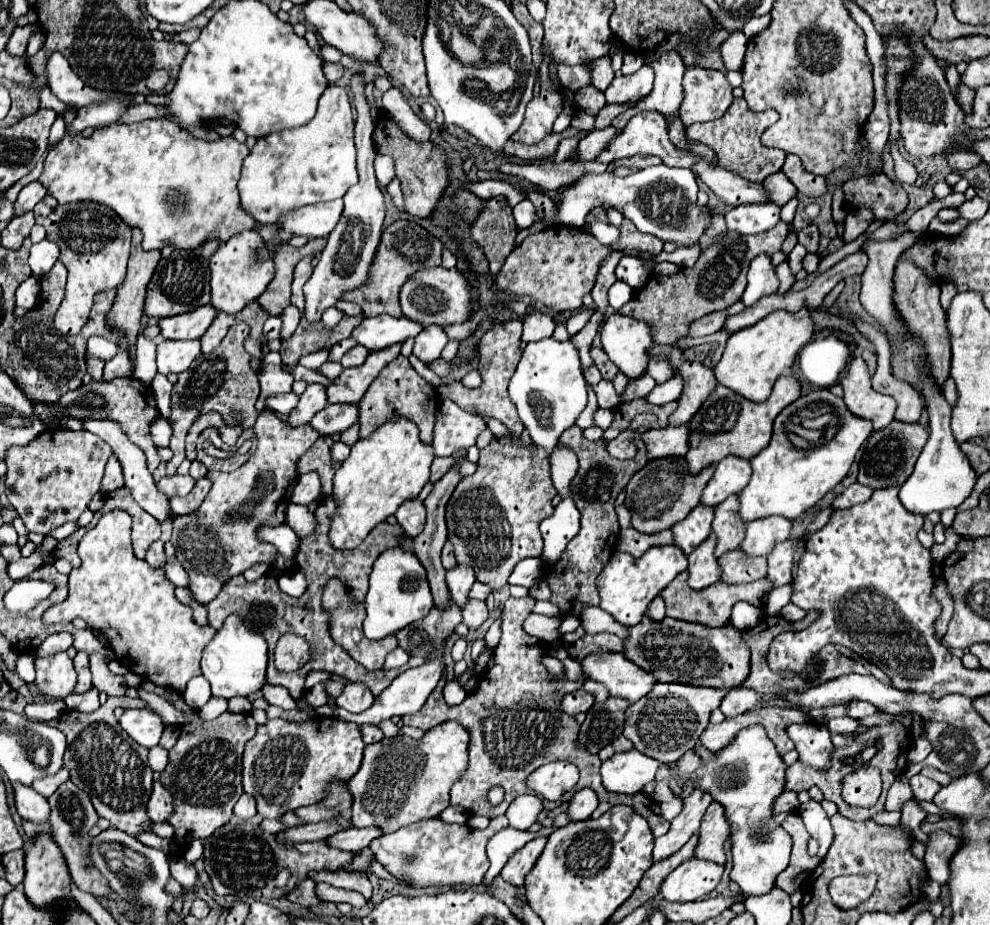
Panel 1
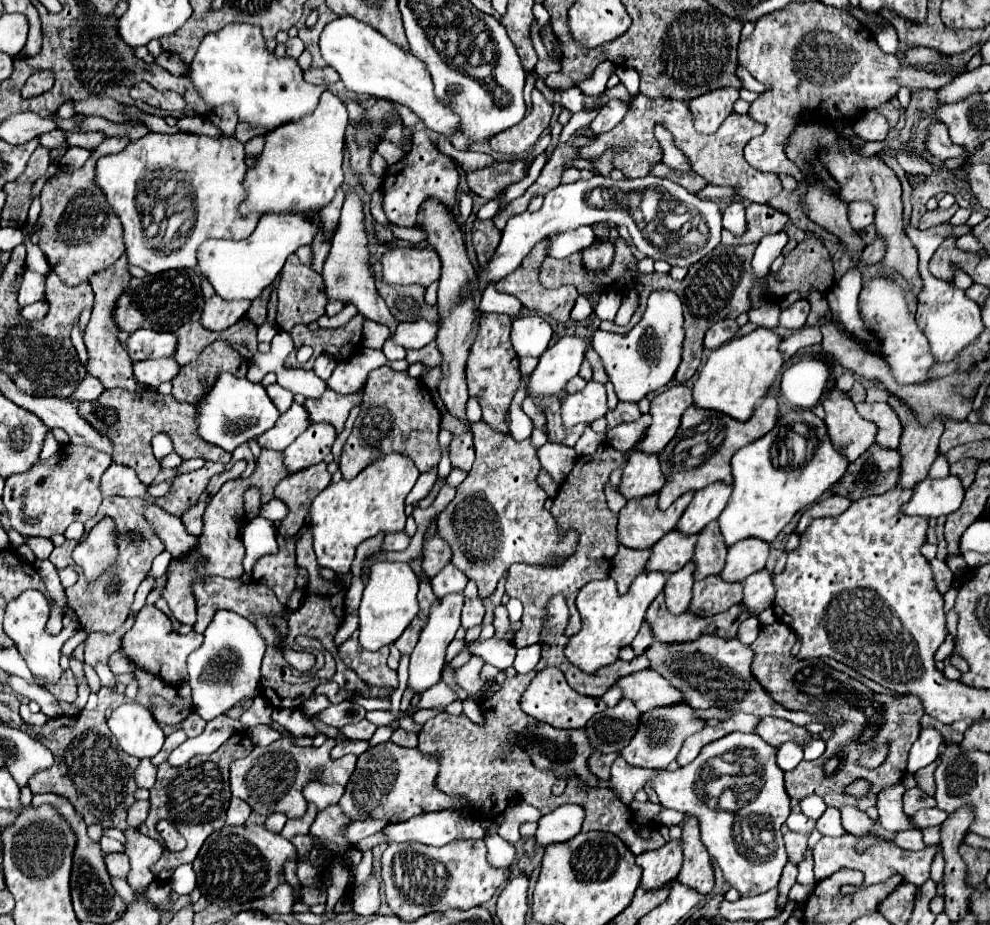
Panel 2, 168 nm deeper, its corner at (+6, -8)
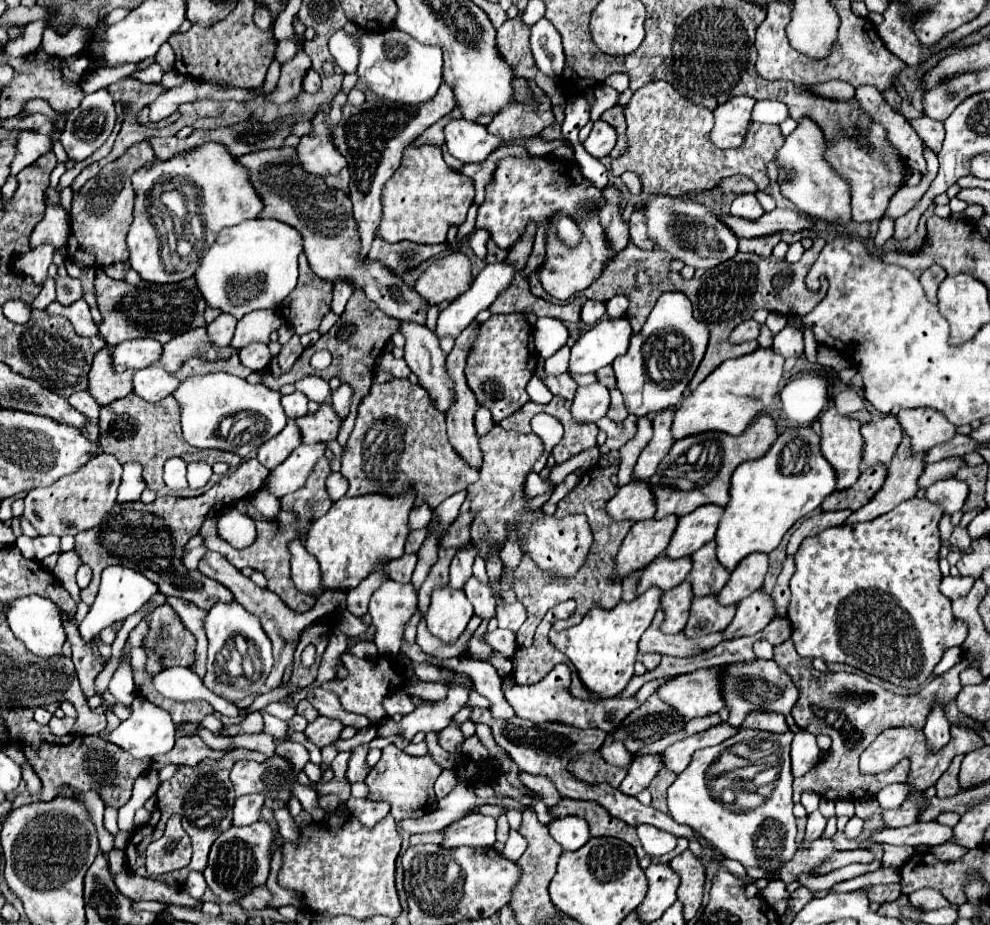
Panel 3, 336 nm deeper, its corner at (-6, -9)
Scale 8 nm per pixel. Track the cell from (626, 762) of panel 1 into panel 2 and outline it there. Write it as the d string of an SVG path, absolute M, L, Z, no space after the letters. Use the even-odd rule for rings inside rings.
M731 732L707 746L701 748L695 762L675 770L675 772L655 772L627 766L627 762L617 756L611 766L611 786L615 796L621 802L631 804L637 790L641 790L647 782L655 788L661 806L679 810L681 814L689 814L699 820L701 842L707 848L709 856L717 860L723 870L725 880L741 892L741 896L757 896L779 884L781 870L787 862L785 842L781 834L781 826L785 824L791 806L789 796L783 784L783 770L775 762L777 748L767 744L757 734ZM727 752L743 752L739 758L739 782L735 784L713 784L715 770L711 766L713 758L721 758Z

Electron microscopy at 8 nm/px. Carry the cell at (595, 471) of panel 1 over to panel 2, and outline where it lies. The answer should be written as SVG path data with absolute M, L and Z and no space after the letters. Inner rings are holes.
M601 444L599 448L597 448L597 452L591 456L591 458L579 458L577 462L575 462L575 466L573 466L573 470L569 472L569 476L565 478L565 482L561 484L561 488L559 488L559 494L553 498L553 506L551 506L551 514L557 518L557 522L559 522L559 526L563 528L563 530L569 530L569 528L573 528L573 530L577 530L579 534L581 534L581 542L579 542L579 546L577 546L577 552L571 556L571 558L567 558L567 562L563 562L561 566L553 566L553 568L539 568L539 566L527 566L527 564L511 564L511 568L509 568L509 578L507 578L507 594L511 596L511 598L517 598L517 600L521 600L523 602L523 618L521 618L521 628L517 630L517 634L515 634L515 638L513 638L513 644L515 644L515 648L525 648L525 646L531 646L531 644L535 644L537 640L539 640L539 632L541 632L541 624L543 624L543 612L545 612L545 606L547 606L547 602L549 602L549 598L553 596L553 594L557 594L557 592L561 592L563 596L565 596L565 600L567 600L567 606L569 606L569 612L571 612L571 618L569 618L569 624L567 624L567 628L565 628L565 636L573 636L575 632L579 632L579 626L581 626L581 618L579 618L579 612L577 612L577 608L575 608L575 598L577 598L577 594L579 594L579 590L583 588L583 584L589 584L591 580L603 580L603 578L607 578L609 576L609 566L611 566L611 560L613 560L613 556L617 554L617 514L613 514L609 508L607 508L607 502L605 502L605 494L603 494L603 486L605 486L605 482L609 480L609 474L615 470L615 468L623 468L625 466L625 462L627 462L627 456L629 456L631 452L627 452L627 454L621 454L619 450L615 450L615 448L611 448L611 446L607 446L607 444Z

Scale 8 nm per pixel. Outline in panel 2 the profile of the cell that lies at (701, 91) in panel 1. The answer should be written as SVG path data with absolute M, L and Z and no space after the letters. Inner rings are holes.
M713 90L689 102L689 110L699 134L715 134L723 120L733 112L733 104L739 100L739 90Z

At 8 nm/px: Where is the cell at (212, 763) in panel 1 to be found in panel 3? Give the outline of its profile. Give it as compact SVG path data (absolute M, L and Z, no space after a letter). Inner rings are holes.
M233 749L233 751L227 751L221 759L215 759L215 763L199 763L199 767L181 767L169 781L163 781L159 791L157 791L157 799L159 799L159 807L153 811L153 817L151 821L141 829L141 831L135 831L127 849L125 849L125 855L127 855L127 865L129 865L129 871L141 875L141 877L147 877L147 869L145 869L145 849L151 841L159 839L163 835L163 827L167 823L167 819L173 815L173 813L179 813L183 817L183 825L187 827L187 835L191 837L193 841L193 857L191 857L191 863L183 869L177 869L177 871L171 871L171 873L163 873L161 879L163 883L167 883L169 887L173 889L179 889L183 887L185 879L187 879L187 873L189 871L203 871L205 865L207 865L207 855L209 855L209 849L213 845L213 841L223 833L227 831L231 825L233 825L233 819L231 819L231 803L235 803L235 791L231 787L231 779L229 779L229 773L233 769L233 765L239 761L239 759L255 759L255 761L265 761L267 755L259 753L259 751L249 751L249 749Z

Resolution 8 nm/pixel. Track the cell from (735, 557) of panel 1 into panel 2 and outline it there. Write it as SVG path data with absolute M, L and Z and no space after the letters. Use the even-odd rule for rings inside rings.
M711 576L693 584L693 598L687 612L695 616L715 616L739 604L743 598L741 584L723 582L719 576Z

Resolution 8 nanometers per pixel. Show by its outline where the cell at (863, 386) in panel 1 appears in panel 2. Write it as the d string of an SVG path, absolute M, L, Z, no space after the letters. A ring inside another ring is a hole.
M831 390L821 404L825 408L823 422L827 426L827 434L829 434L831 444L837 450L845 452L847 462L855 462L875 442L875 426L871 426L871 422L859 418L859 414L855 414L855 404L851 402L851 398L839 390Z

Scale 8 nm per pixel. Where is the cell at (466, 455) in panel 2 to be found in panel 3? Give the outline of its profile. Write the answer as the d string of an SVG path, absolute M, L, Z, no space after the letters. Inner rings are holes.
M393 377L389 383L373 383L369 395L359 405L355 429L343 451L341 475L349 479L347 495L351 495L351 497L365 495L365 493L395 495L395 493L401 493L407 485L415 485L415 489L417 489L415 505L429 503L431 509L435 509L449 495L463 491L463 489L467 489L467 485L475 483L475 479L479 479L479 467L471 467L451 447L451 443L447 439L445 415L441 411L435 411L431 397L427 397L427 391L423 391L423 387L419 387L419 385L413 385L409 379Z

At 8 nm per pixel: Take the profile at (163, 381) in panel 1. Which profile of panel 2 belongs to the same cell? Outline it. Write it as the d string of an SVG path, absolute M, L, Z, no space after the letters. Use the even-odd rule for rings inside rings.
M157 434L157 436L153 438L153 452L155 452L155 458L159 460L159 464L161 464L161 460L163 460L167 454L173 452L173 446L171 446L171 442L167 442L167 436L165 436L165 434Z

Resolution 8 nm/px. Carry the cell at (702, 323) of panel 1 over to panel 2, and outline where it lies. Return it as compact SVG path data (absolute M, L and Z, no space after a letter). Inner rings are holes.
M721 320L717 324L713 324L707 334L705 334L705 348L707 350L715 350L719 346L723 346L725 342L729 342L731 338L735 338L735 334L739 332L739 326L735 320Z

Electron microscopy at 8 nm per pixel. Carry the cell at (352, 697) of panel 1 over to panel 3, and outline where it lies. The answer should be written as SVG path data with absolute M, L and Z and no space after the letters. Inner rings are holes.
M319 715L313 723L307 725L305 735L309 739L313 739L317 743L317 747L325 747L325 745L333 743L335 739L339 739L343 729L345 729L345 725L339 719L331 719L331 717Z

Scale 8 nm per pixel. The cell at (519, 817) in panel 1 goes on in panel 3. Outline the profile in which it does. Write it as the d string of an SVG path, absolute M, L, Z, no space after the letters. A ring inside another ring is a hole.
M509 831L509 839L507 839L507 843L505 843L505 849L501 851L501 855L505 857L505 859L511 859L511 861L517 861L521 855L523 855L523 851L527 849L527 841L523 841L521 839L521 833L519 831Z

